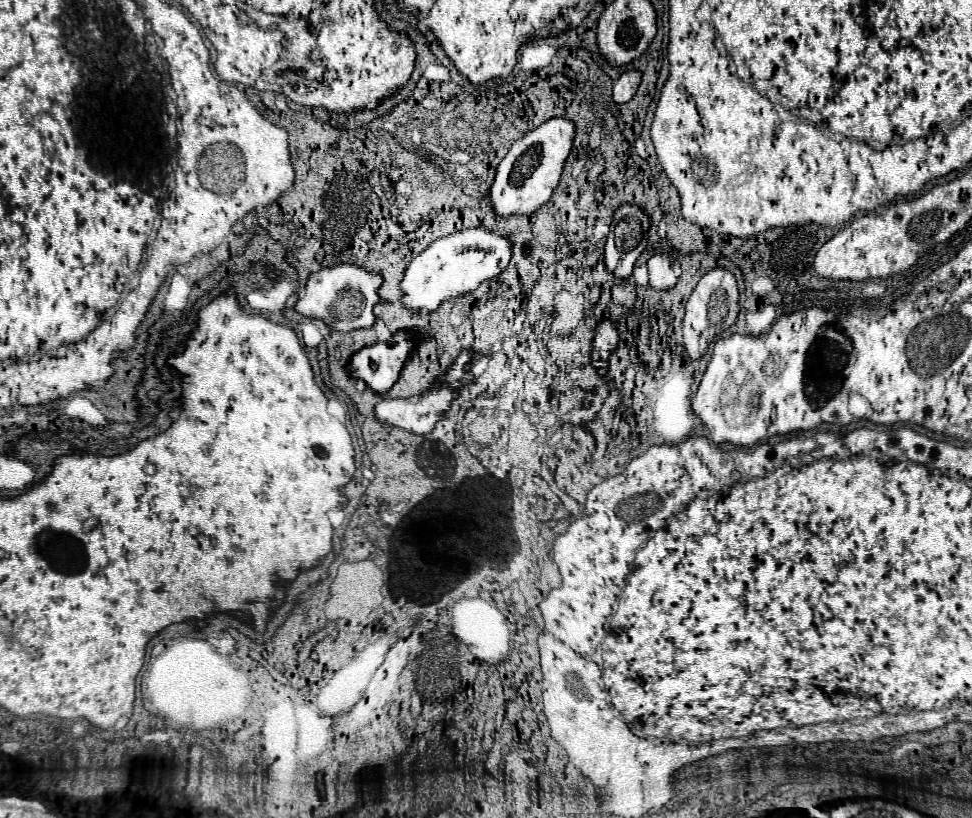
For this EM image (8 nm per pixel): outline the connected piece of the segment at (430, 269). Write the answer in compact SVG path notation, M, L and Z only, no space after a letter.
M471 228L431 242L421 254L417 254L405 268L401 282L401 302L413 312L435 312L445 300L457 298L477 290L483 280L501 274L511 260L511 242L499 234L487 234L487 230Z

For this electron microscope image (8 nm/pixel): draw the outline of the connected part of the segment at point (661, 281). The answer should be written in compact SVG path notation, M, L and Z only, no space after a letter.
M663 254L651 256L647 262L647 270L649 270L649 286L653 286L655 290L669 290L677 282L671 260Z

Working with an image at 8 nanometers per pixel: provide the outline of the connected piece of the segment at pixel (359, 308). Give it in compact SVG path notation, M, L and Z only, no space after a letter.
M351 264L323 268L307 278L305 294L301 294L301 298L295 302L295 312L299 312L305 318L317 318L325 322L331 330L339 332L371 328L375 324L373 306L379 302L377 288L381 286L381 282L383 278L379 274L369 274L367 270Z

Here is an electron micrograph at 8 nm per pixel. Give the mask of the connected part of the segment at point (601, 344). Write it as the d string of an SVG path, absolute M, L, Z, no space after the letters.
M603 320L597 326L597 336L593 340L593 366L601 376L607 372L607 358L611 350L617 348L617 342L619 342L617 328L609 320Z

